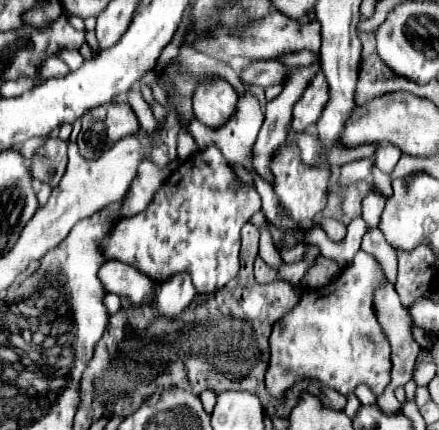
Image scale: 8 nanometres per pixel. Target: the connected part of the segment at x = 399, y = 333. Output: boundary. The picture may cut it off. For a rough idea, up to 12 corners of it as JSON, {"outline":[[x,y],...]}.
{"outline":[[391,283],[375,293],[375,311],[391,341],[389,385],[377,397],[401,409],[395,389],[413,377],[419,345],[411,315]]}

